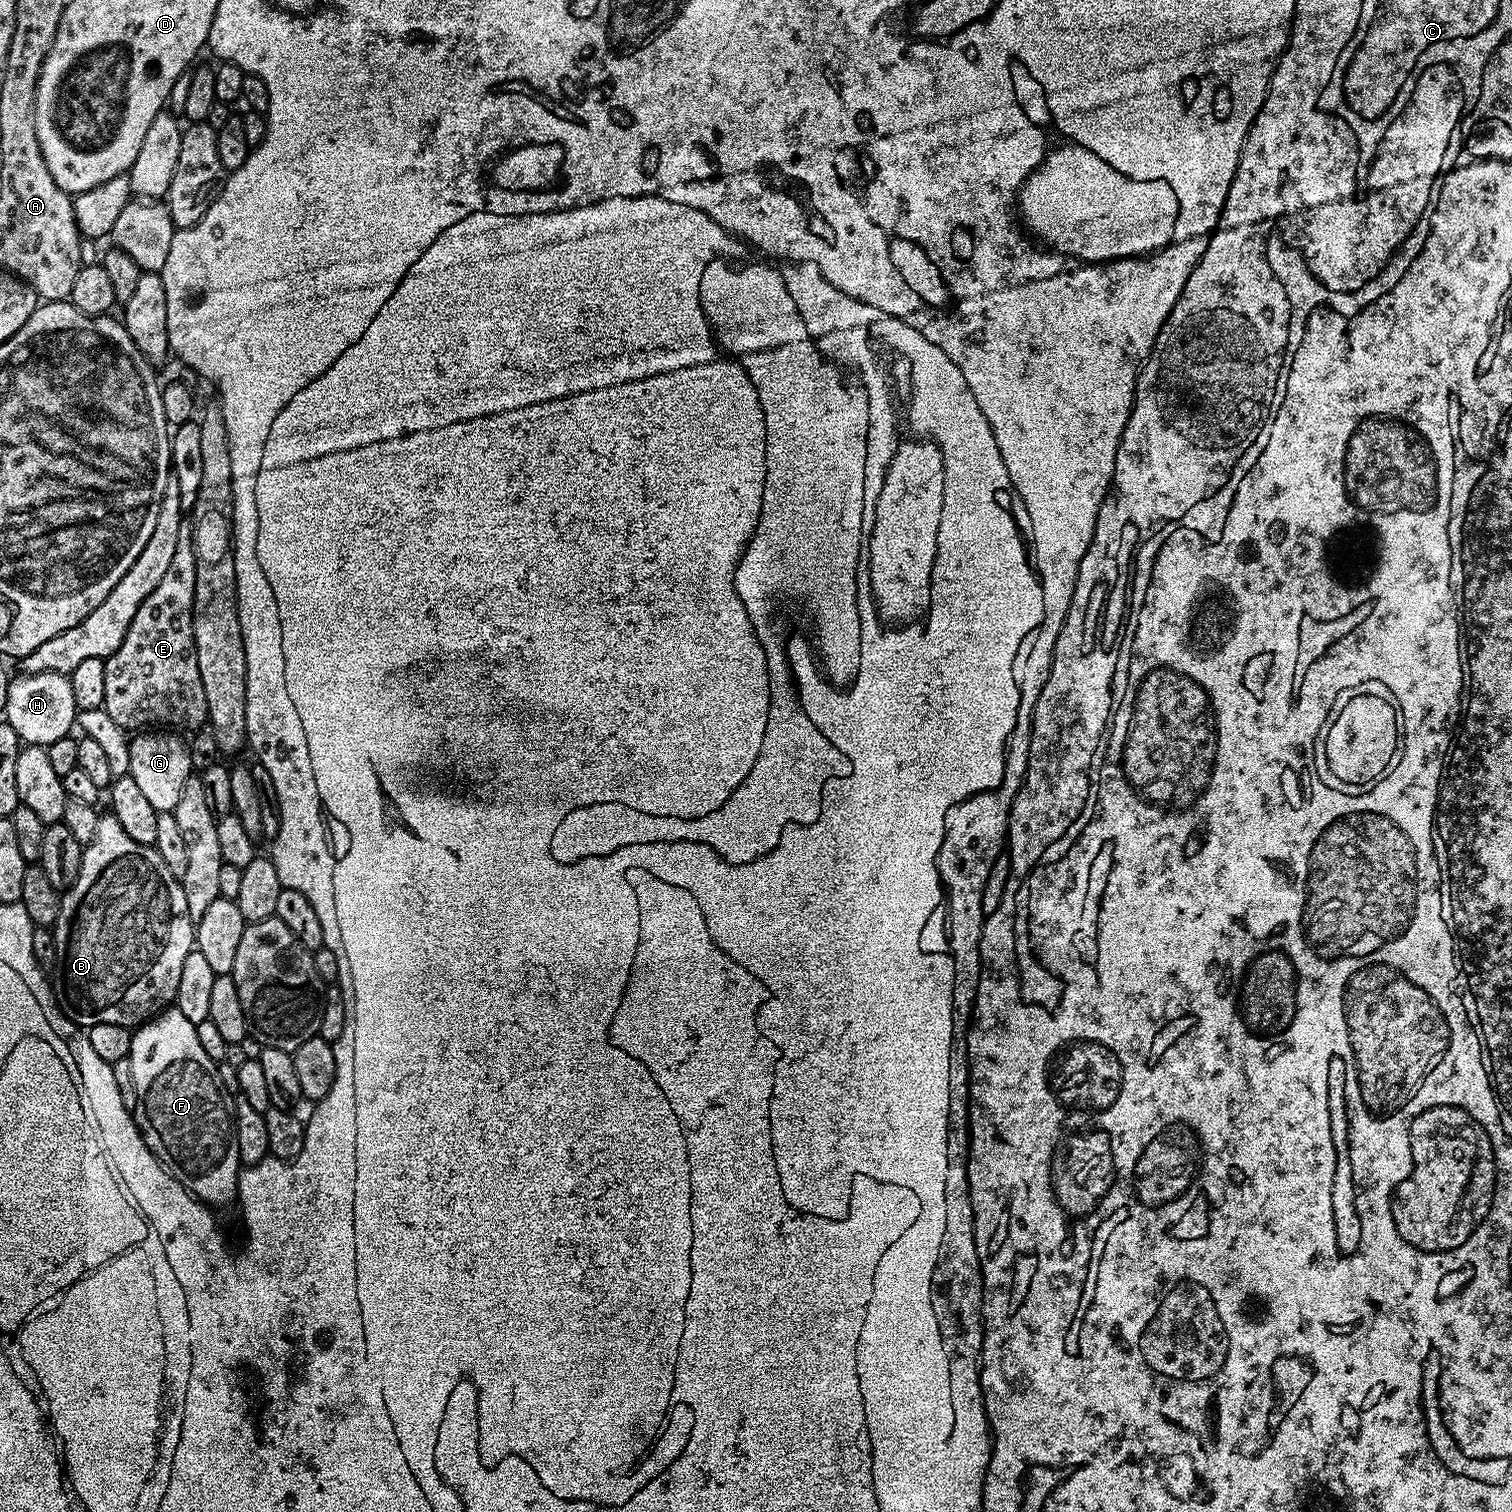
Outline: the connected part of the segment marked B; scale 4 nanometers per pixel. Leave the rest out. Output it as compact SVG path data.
M111 814L101 815L94 838L84 845L78 878L61 895L54 935L56 1003L75 1024L85 1029L98 1022L114 1022L114 1026L135 1029L159 1016L175 1001L186 954L194 951L194 921L186 910L183 883L170 874L156 847L134 842Z

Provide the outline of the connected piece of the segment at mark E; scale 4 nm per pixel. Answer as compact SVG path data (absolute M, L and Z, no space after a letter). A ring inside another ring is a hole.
M185 526L180 529L180 533L178 534L178 550L174 553L174 559L171 560L170 567L166 569L166 574L162 577L162 582L158 582L158 587L154 590L154 594L150 594L150 598L146 598L146 602L142 602L142 606L138 606L138 614L134 614L134 622L130 622L130 630L126 630L126 638L122 642L122 646L118 646L116 653L104 660L104 665L106 666L106 698L104 699L104 708L110 714L110 718L114 718L114 722L118 722L118 726L122 729L131 730L131 728L136 728L132 730L152 730L157 726L167 726L172 730L180 730L176 728L197 730L203 727L208 719L206 690L202 690L202 674L198 674L198 658L196 657L196 643L194 642L194 630L192 629L195 577L196 555L194 554L194 546L192 545L192 530L191 527Z

